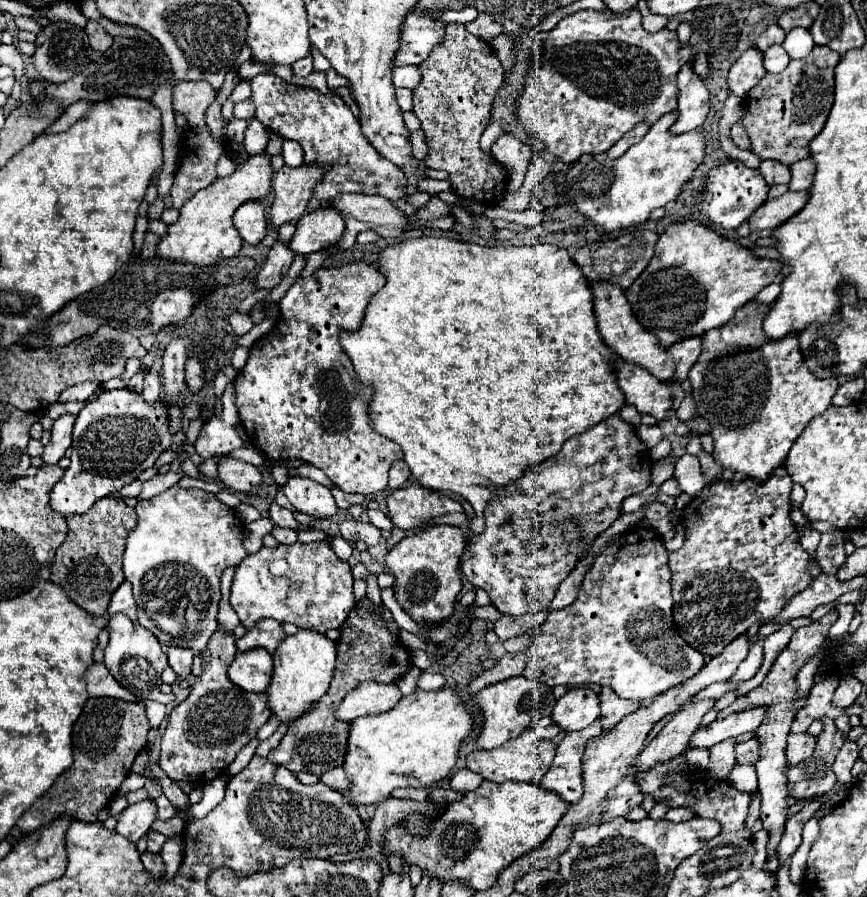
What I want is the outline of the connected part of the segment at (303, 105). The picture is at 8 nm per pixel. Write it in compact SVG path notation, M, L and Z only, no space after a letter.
M263 72L251 78L251 102L255 104L255 116L269 130L281 134L287 140L295 140L305 150L305 162L325 162L335 164L323 176L323 182L315 188L315 198L329 202L339 194L371 194L389 200L399 200L407 196L407 178L399 166L381 156L361 132L359 120L353 116L351 108L337 94L321 94L319 90L307 86L295 86L283 82L273 72Z

